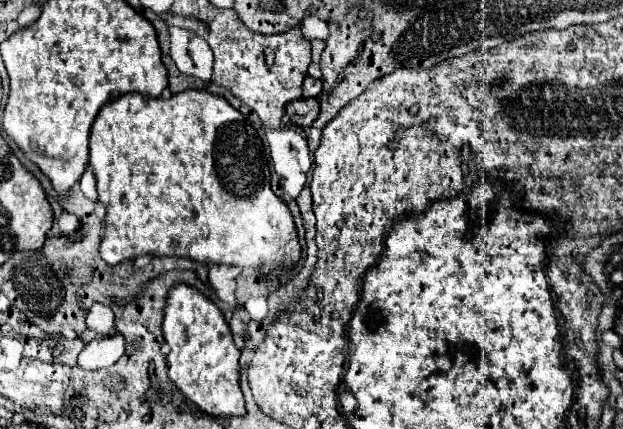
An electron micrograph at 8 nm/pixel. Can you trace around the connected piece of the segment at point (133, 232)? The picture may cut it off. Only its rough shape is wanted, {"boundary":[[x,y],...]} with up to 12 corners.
{"boundary":[[220,95],[94,119],[100,257],[292,271],[264,145]]}

